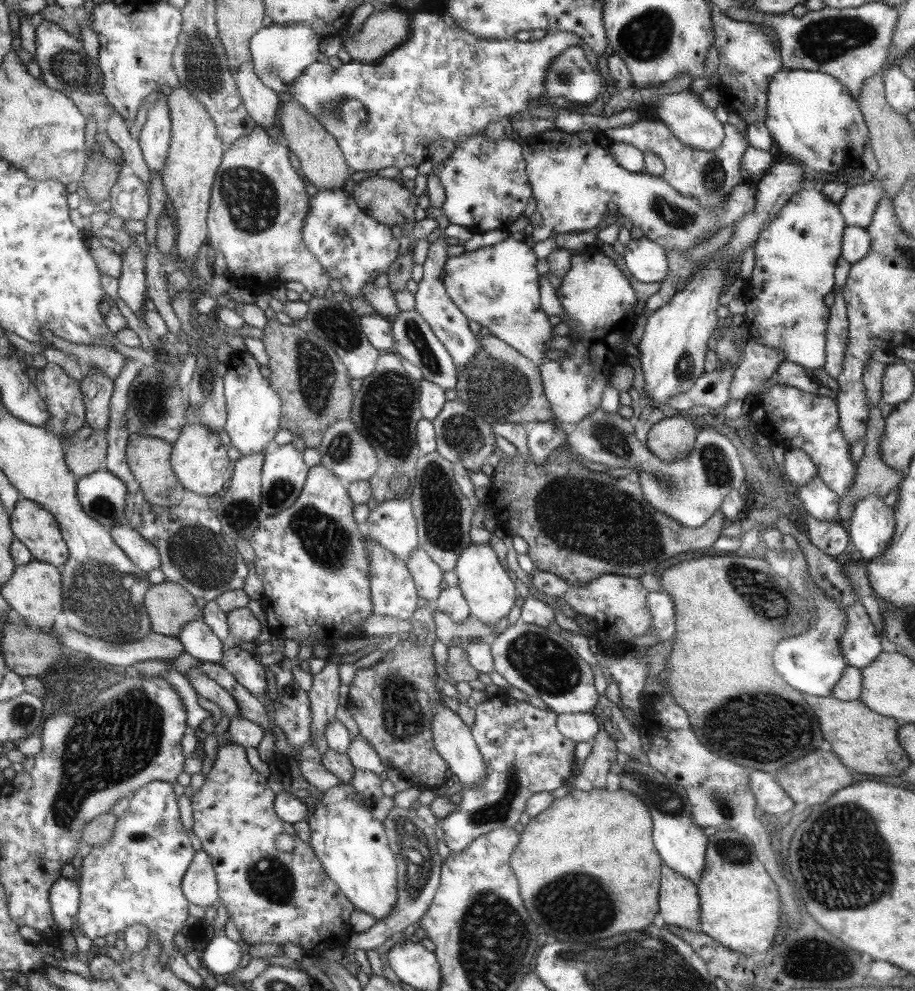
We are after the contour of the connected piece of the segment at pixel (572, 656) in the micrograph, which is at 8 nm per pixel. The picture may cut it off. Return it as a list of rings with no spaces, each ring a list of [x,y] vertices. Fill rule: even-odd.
[[[523,621],[512,622],[502,634],[491,639],[493,660],[496,662],[494,670],[500,673],[510,685],[524,691],[528,696],[538,696],[554,712],[564,714],[584,714],[598,703],[598,694],[594,690],[594,674],[590,666],[582,660],[582,680],[580,680],[580,658],[568,640],[560,634],[554,634],[548,628],[527,624]]]

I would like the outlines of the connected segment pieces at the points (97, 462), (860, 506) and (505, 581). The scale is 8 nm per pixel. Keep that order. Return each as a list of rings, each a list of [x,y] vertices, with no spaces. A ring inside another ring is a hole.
[[[94,431],[83,444],[67,452],[66,460],[72,472],[84,478],[106,468],[109,450],[108,431]]]
[[[866,495],[858,501],[854,501],[848,534],[852,544],[865,559],[865,563],[886,553],[886,549],[893,541],[895,530],[897,530],[896,513],[891,506],[884,504],[880,495]]]
[[[488,543],[470,544],[460,556],[458,556],[454,572],[459,578],[459,588],[464,599],[469,605],[469,615],[479,622],[494,626],[500,619],[510,613],[510,608],[516,602],[516,588],[510,580],[508,572],[502,568],[502,564],[496,558],[496,552]]]

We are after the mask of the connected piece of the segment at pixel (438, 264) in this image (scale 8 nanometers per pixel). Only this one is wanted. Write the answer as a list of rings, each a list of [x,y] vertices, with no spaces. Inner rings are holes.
[[[435,236],[431,238],[431,246],[423,264],[424,272],[422,280],[418,283],[418,291],[415,295],[414,311],[418,312],[424,317],[424,320],[431,326],[433,333],[440,339],[440,342],[446,347],[446,350],[452,355],[452,360],[456,365],[456,370],[464,369],[466,363],[470,362],[478,351],[482,350],[482,338],[474,336],[468,328],[468,319],[454,304],[452,298],[443,282],[442,276],[443,268],[445,268],[446,260],[448,260],[448,252],[450,242],[448,240],[439,240]]]

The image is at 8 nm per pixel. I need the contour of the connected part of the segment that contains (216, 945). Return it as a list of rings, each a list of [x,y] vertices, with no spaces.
[[[216,933],[200,960],[211,974],[230,974],[237,970],[238,962],[242,962],[242,952],[238,952],[236,942],[223,933]]]

